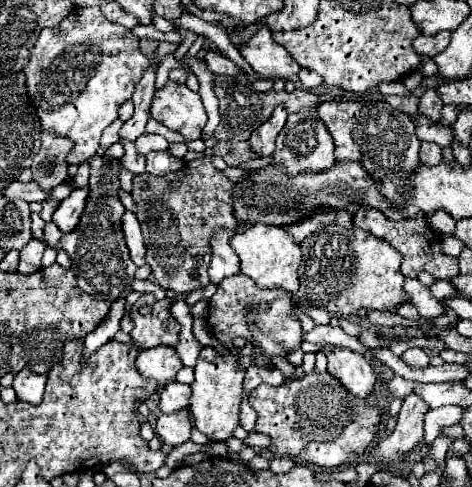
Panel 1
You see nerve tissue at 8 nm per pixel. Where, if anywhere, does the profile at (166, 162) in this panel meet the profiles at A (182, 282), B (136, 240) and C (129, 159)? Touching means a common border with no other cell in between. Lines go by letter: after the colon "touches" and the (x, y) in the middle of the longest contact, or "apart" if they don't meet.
A: touches (164, 174)
B: apart
C: touches (145, 163)

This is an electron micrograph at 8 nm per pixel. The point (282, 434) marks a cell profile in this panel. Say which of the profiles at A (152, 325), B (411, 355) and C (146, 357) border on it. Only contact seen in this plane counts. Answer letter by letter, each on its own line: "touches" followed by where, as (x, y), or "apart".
A: apart
B: apart
C: apart

